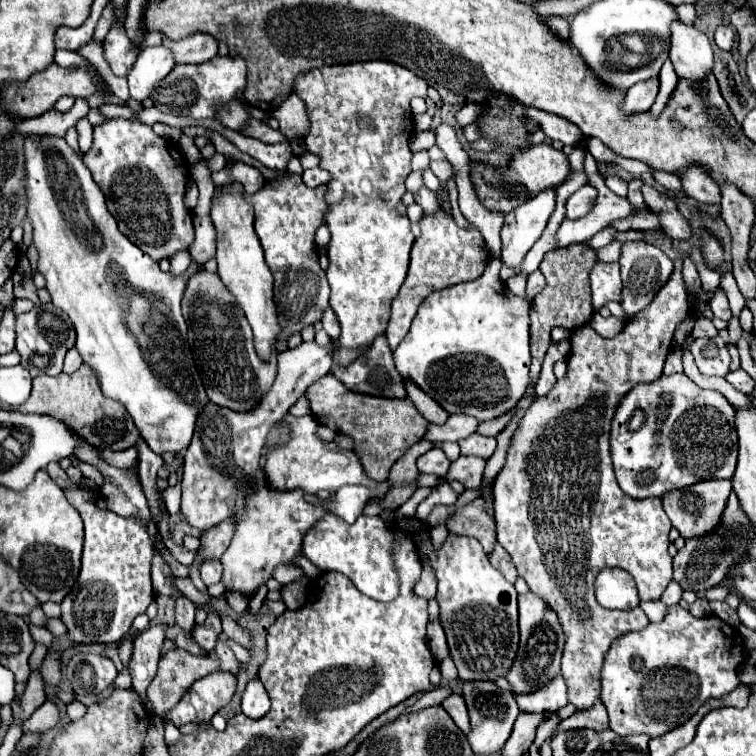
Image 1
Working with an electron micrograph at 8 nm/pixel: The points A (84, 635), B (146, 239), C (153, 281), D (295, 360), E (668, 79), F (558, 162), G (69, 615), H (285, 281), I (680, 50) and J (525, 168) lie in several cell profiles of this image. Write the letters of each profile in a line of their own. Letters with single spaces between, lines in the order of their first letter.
A G
B
C
D
E
F J
H
I

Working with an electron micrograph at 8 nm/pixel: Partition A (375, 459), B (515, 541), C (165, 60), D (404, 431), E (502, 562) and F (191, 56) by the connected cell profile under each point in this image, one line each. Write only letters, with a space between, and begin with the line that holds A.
A D
B
C
E
F

